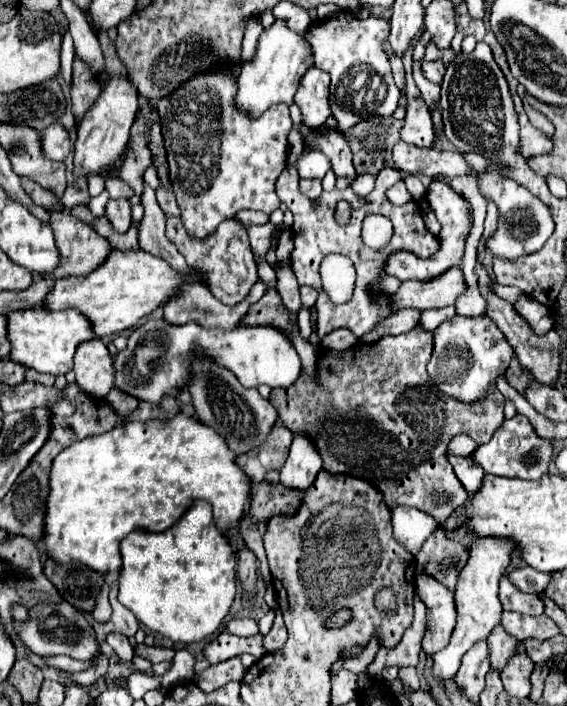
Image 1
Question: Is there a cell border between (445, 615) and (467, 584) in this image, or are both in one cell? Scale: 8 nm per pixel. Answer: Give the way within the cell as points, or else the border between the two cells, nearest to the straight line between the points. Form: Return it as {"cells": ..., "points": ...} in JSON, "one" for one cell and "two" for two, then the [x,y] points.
{"cells":"two","points":[[432,655],[434,655],[436,652],[439,652],[440,650],[443,650],[450,643],[455,628],[455,621],[457,620],[454,591]]}

